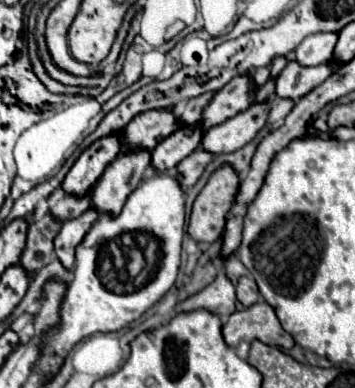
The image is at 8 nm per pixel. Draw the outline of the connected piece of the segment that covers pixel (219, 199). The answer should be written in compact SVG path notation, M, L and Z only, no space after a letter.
M222 165L212 173L204 189L198 193L188 223L188 235L198 243L214 243L222 237L224 221L234 205L240 179L230 165Z

